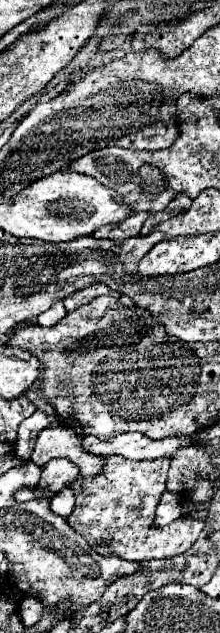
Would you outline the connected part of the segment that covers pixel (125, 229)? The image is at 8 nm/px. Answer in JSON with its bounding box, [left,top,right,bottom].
[93,213,149,241]

